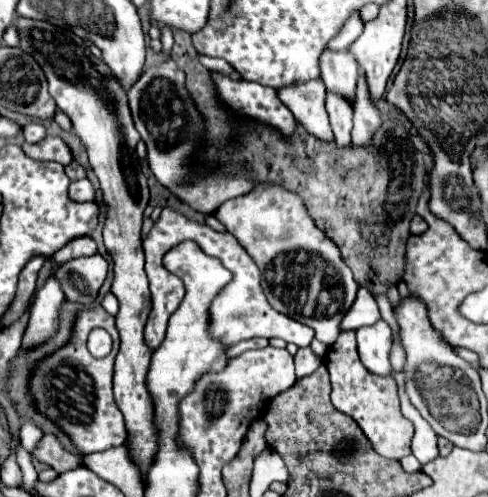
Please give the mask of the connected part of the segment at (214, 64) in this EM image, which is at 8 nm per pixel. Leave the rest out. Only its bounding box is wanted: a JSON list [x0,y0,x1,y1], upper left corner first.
[198,56,240,78]

